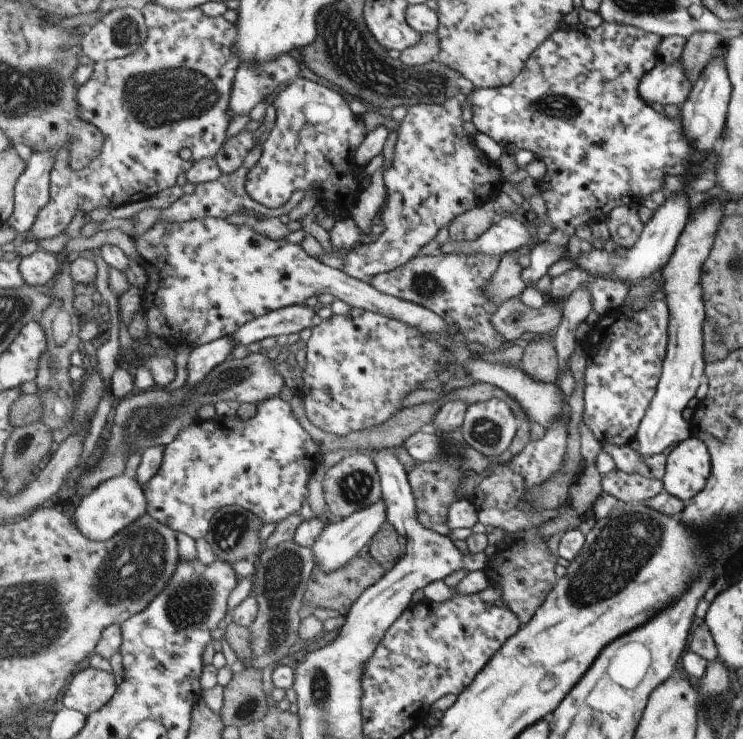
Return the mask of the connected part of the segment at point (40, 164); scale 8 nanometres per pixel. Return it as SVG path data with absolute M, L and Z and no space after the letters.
M51 150L33 154L28 160L25 172L14 186L14 213L6 223L22 238L28 237L37 215L49 204L55 163L55 154Z

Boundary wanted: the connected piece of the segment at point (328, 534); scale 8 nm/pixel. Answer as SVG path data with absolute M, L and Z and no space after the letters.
M381 498L377 504L369 506L363 510L357 511L353 516L340 520L332 519L329 526L323 530L319 540L312 546L315 554L316 566L325 572L333 572L345 566L351 558L355 558L367 544L370 544L372 538L383 528L387 522L387 504Z

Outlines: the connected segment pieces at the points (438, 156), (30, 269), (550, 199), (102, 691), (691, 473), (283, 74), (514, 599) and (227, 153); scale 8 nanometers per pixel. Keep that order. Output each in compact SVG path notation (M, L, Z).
M453 98L445 104L421 103L407 108L407 114L396 131L397 141L392 165L384 172L379 172L388 187L387 207L381 212L382 224L386 229L370 243L352 249L344 259L342 272L353 278L367 280L369 277L395 270L421 255L424 246L437 238L441 228L448 229L449 224L464 212L494 201L501 194L504 181L501 170L478 148L477 143L473 144L473 140L465 136L463 119L458 111L460 104L461 102Z
M38 248L35 252L22 257L19 270L29 286L44 288L61 272L62 255L56 255Z
M604 21L601 26L597 28L586 28L584 31L579 30L558 30L555 34L551 34L549 38L533 53L531 60L527 62L527 66L523 69L523 74L519 78L515 78L513 84L507 86L501 86L499 88L476 88L466 96L466 100L472 110L472 122L477 128L478 132L484 132L487 136L491 136L493 140L497 140L504 149L504 152L516 156L519 150L525 150L527 148L537 154L537 158L541 158L546 165L546 173L543 176L543 180L538 183L538 189L542 194L543 200L545 200L545 206L547 207L547 214L549 215L548 223L553 227L553 232L545 237L544 243L537 245L534 248L528 250L530 257L530 263L527 268L523 269L523 280L525 280L528 286L534 286L537 280L543 278L549 272L549 268L553 264L557 264L559 260L565 258L565 252L568 250L571 236L575 236L575 229L579 226L593 223L594 221L605 221L611 214L613 209L617 209L620 206L634 206L647 196L659 192L663 188L663 176L667 174L673 174L677 178L687 178L687 172L693 172L695 176L710 176L712 171L715 170L715 162L717 162L717 156L715 156L714 150L707 152L703 156L703 160L699 164L691 164L691 152L694 151L687 139L683 138L682 126L679 124L680 116L677 116L675 120L667 118L664 114L659 114L655 108L651 108L645 99L639 94L639 86L642 78L653 70L660 60L659 56L659 44L662 37L658 34L650 33L641 28L622 25L618 23L610 23Z
M87 667L71 678L62 702L65 707L90 715L107 706L117 690L112 672Z
M697 436L672 446L666 455L662 488L688 502L703 490L710 472L710 456Z
M283 54L265 64L247 64L240 62L234 78L234 89L231 94L231 114L250 114L265 100L272 100L287 84L299 78L301 64L289 54Z
M541 527L515 534L507 533L498 547L495 559L489 561L484 571L489 574L494 586L503 588L502 599L505 604L519 616L522 624L526 625L538 614L539 608L555 588L558 582L555 568L562 561L559 554L549 550L547 540L541 536Z
M243 129L239 134L226 140L222 150L219 150L219 153L215 156L222 174L237 172L245 164L247 155L256 146L254 135L253 131Z

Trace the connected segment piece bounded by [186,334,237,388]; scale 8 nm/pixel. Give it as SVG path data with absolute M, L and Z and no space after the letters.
M229 334L227 337L219 338L207 345L192 350L186 366L188 375L188 379L186 380L187 386L191 388L191 386L199 384L217 366L231 361L229 356L235 346L237 346L237 342L235 342L233 334Z

